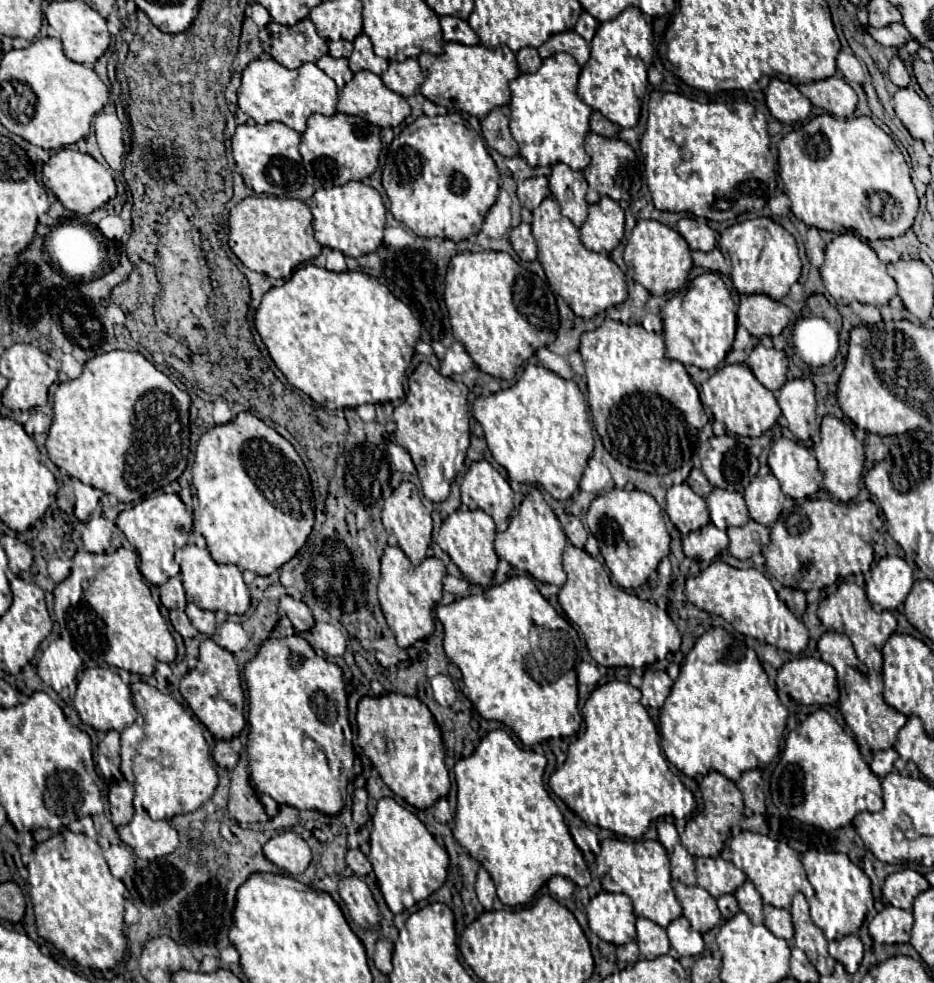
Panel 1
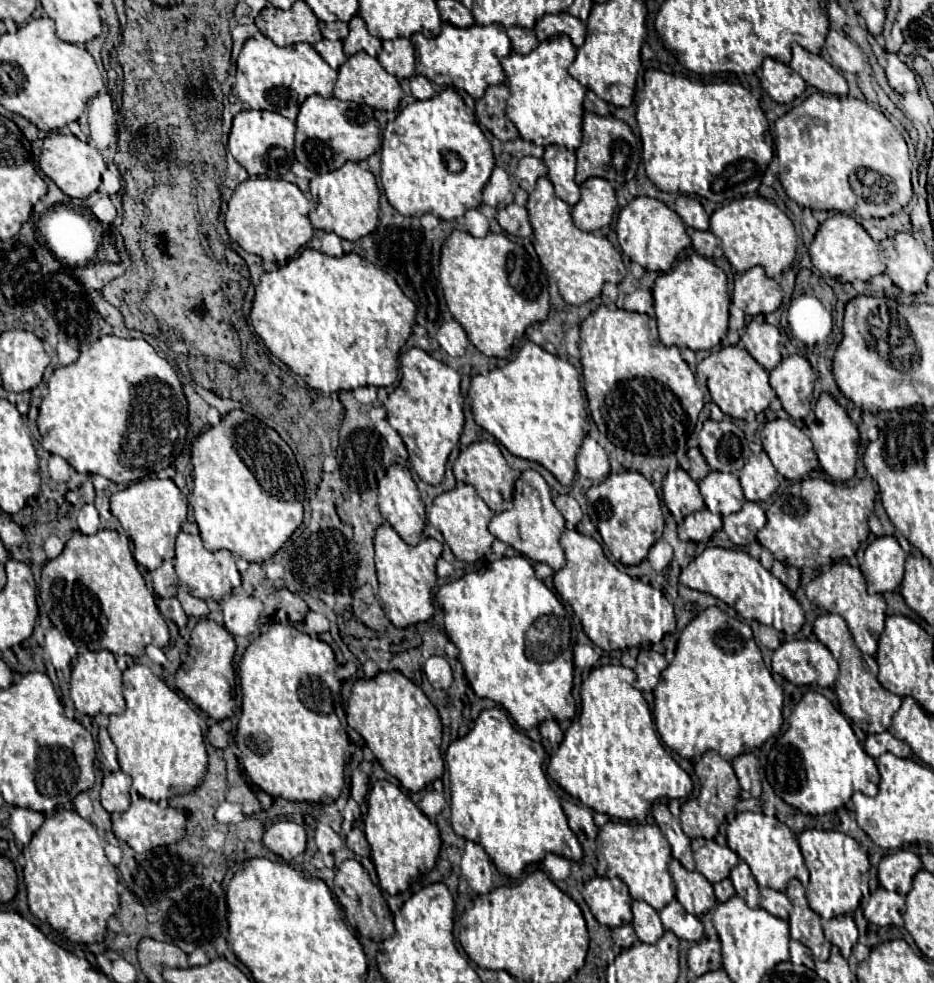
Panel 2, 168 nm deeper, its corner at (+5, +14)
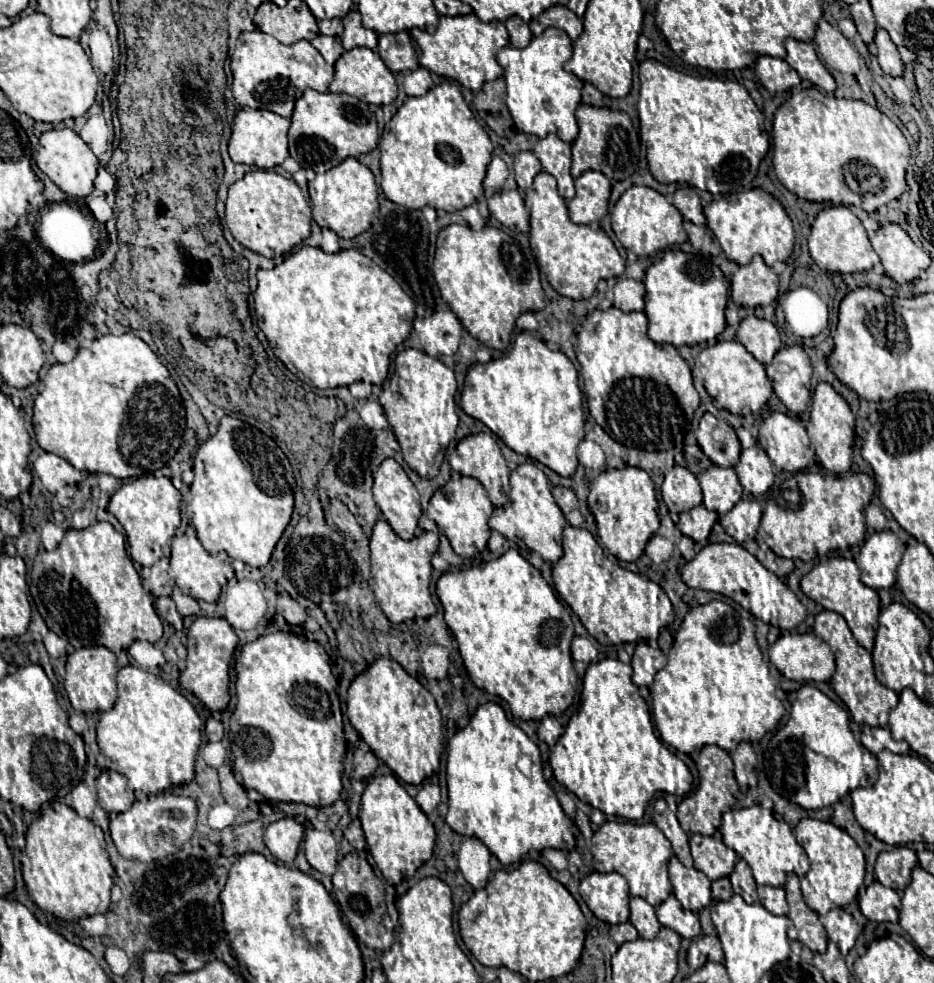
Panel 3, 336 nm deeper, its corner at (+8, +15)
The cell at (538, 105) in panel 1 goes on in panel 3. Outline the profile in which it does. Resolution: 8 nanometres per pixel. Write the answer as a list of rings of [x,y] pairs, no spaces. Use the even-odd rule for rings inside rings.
[[[548,28],[548,32],[536,36],[526,48],[504,46],[496,60],[504,68],[504,82],[508,88],[506,106],[520,132],[544,138],[548,134],[560,136],[566,144],[572,144],[578,136],[576,108],[580,104],[580,90],[584,82],[564,70],[564,64],[572,56],[572,40],[560,32],[560,28]]]

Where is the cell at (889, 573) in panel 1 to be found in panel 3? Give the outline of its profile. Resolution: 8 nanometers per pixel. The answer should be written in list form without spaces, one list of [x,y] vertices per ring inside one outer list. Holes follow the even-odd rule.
[[[890,530],[874,532],[860,550],[858,568],[862,582],[874,590],[890,588],[896,582],[896,568],[900,564],[904,544]]]

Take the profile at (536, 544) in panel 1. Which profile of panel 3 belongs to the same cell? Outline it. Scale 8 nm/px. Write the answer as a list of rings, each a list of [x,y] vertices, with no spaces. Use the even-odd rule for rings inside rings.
[[[526,462],[512,472],[510,486],[512,490],[508,494],[508,502],[500,508],[494,508],[494,514],[490,516],[490,528],[512,540],[518,548],[536,552],[546,562],[558,562],[562,558],[562,530],[566,526],[566,518],[552,498],[548,478],[538,466]]]

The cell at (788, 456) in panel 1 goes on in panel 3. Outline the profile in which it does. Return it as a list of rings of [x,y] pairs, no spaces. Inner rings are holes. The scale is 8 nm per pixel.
[[[774,412],[762,424],[760,434],[758,434],[758,446],[764,448],[764,452],[768,452],[768,458],[772,460],[772,464],[784,472],[800,472],[814,462],[814,448],[812,448],[812,442],[808,438],[802,422],[790,418],[782,412]]]

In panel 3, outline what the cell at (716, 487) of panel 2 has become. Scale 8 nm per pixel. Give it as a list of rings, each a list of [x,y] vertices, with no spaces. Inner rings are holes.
[[[710,466],[708,472],[698,476],[698,480],[704,492],[704,506],[720,516],[730,512],[742,496],[742,486],[732,468]]]

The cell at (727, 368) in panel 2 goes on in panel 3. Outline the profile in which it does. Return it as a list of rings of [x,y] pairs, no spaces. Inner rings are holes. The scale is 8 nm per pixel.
[[[734,340],[718,342],[716,346],[702,350],[696,358],[696,368],[694,370],[692,368],[692,377],[700,397],[701,389],[706,388],[706,392],[720,408],[736,416],[740,416],[746,408],[750,408],[752,412],[760,410],[772,396],[772,384],[766,376],[764,366],[740,342],[734,342]]]

